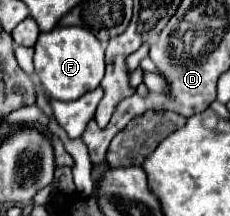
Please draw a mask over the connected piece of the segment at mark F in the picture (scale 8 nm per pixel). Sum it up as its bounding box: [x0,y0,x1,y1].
[34,26,104,100]

